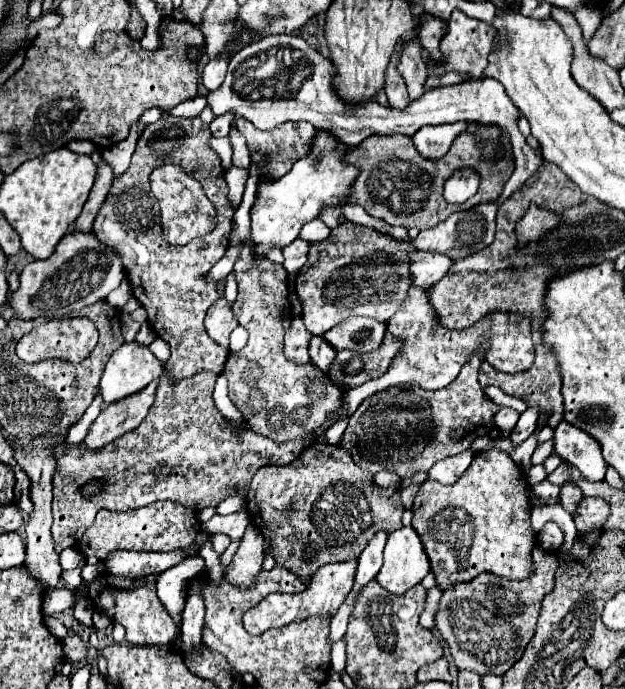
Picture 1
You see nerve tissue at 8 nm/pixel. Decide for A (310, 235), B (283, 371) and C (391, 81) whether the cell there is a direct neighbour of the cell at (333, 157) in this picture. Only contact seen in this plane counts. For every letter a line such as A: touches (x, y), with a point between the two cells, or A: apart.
A: touches (306, 223)
B: touches (255, 251)
C: apart

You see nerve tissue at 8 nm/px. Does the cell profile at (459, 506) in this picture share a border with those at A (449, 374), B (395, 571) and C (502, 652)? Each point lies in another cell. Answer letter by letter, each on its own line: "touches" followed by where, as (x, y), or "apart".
A: apart
B: touches (423, 546)
C: touches (499, 575)

